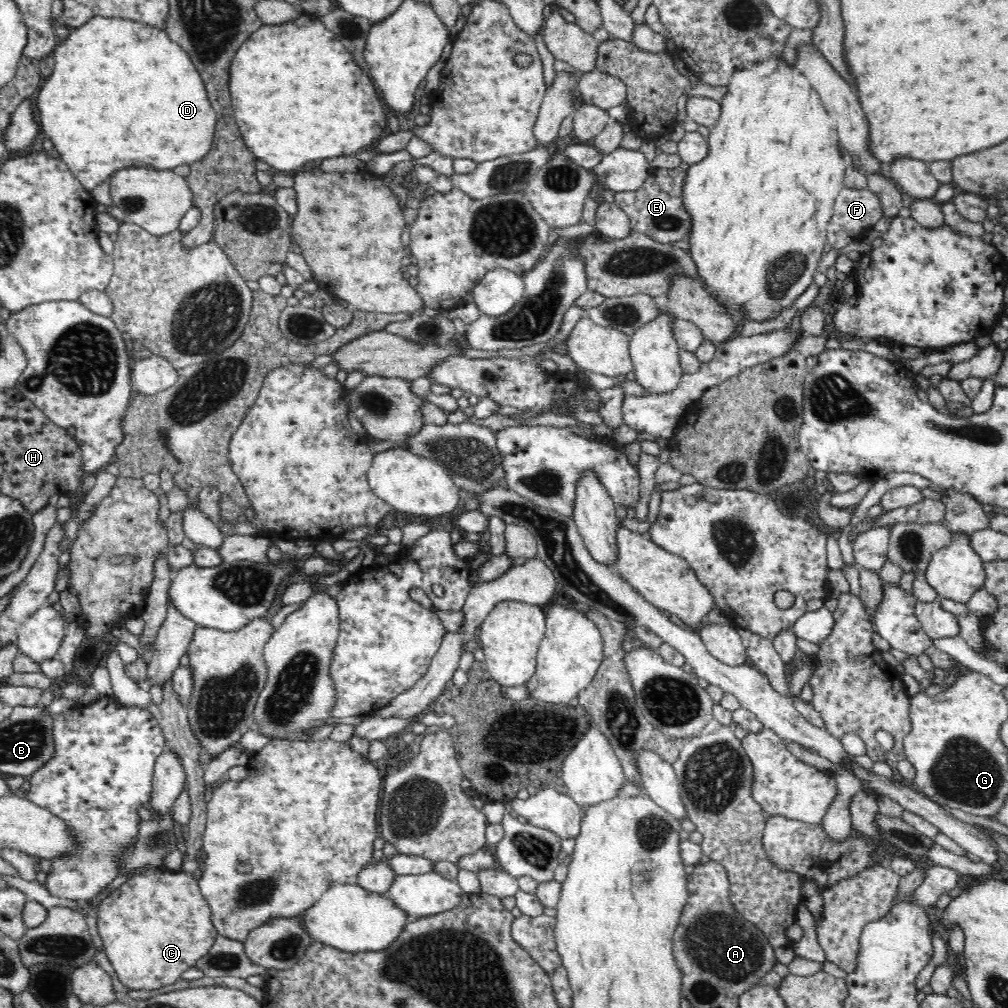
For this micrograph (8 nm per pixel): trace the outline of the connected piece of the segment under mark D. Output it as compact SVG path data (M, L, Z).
M93 17L90 18L83 26L80 26L80 28L72 30L69 36L64 41L60 42L56 48L54 48L53 54L54 60L56 60L54 74L52 74L52 76L50 76L50 78L44 82L44 86L42 86L42 90L40 90L38 98L36 98L36 100L38 100L38 104L36 104L36 106L38 106L38 122L40 122L40 128L42 128L42 132L44 132L42 136L48 136L48 138L54 142L54 146L56 146L56 150L60 152L60 156L62 156L64 164L68 165L68 168L72 171L72 174L81 182L86 190L94 190L94 188L96 188L96 186L98 186L98 184L101 182L108 181L116 171L126 169L128 167L152 167L158 170L170 170L176 168L176 166L182 166L182 164L186 164L186 166L191 165L192 162L200 161L200 158L203 158L204 154L209 154L209 151L213 146L213 136L217 125L216 111L214 111L214 107L212 107L210 100L208 100L208 94L204 92L204 84L200 82L200 76L196 74L196 68L194 68L192 61L190 61L189 55L186 54L176 42L170 40L165 31L158 30L154 26L150 26L148 24L134 22L124 18Z

